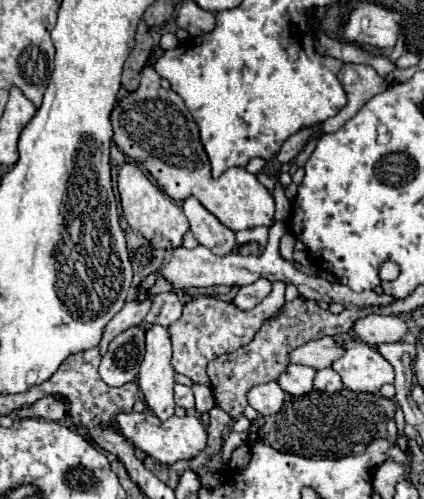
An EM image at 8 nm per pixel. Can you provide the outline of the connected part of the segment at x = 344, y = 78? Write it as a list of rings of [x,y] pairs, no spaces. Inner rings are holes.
[[[343,64],[339,70],[339,82],[347,94],[347,104],[341,108],[341,112],[333,118],[327,118],[323,122],[323,132],[337,132],[347,120],[351,120],[363,104],[367,104],[375,94],[381,94],[387,90],[387,80],[379,76],[369,64]]]

